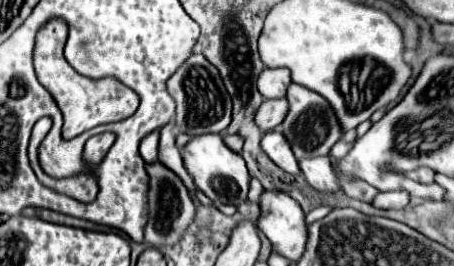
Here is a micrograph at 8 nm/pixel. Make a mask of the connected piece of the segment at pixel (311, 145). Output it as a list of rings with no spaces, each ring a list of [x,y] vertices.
[[[290,84],[286,90],[286,100],[288,100],[288,114],[282,120],[280,128],[284,138],[290,142],[294,156],[298,160],[302,158],[312,158],[312,156],[328,156],[330,148],[340,140],[340,124],[330,108],[330,104],[316,92],[300,86],[300,84]]]

